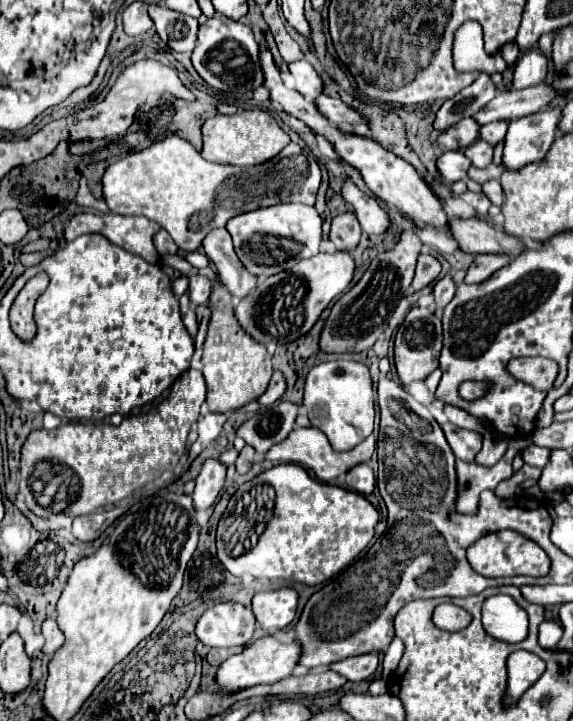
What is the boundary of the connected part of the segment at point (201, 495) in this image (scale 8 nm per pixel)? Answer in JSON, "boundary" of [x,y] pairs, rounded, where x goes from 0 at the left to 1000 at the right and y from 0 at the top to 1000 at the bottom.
{"boundary":[[[358,638],[354,652],[340,666],[340,680],[333,685],[340,707],[361,707],[375,699],[393,669],[393,646],[382,638]]]}

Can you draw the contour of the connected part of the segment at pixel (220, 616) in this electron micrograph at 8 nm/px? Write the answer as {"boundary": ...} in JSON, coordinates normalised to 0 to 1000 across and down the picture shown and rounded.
{"boundary":[[[386,835],[365,843],[344,863],[344,885],[358,896],[407,899],[428,896],[445,874],[438,843],[417,835]]]}

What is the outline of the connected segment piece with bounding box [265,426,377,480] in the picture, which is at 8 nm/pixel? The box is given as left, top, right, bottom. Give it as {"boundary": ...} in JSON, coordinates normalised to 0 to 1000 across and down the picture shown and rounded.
{"boundary":[[[539,591],[539,594],[515,594],[501,610],[480,616],[466,630],[462,635],[466,638],[476,638],[476,641],[515,641],[515,644],[525,644],[525,646],[536,646],[550,655],[550,660],[557,666],[581,666],[588,663],[592,657],[602,657],[609,655],[613,646],[623,646],[623,644],[634,644],[634,641],[644,641],[647,630],[654,627],[654,605],[644,605],[637,607],[620,624],[606,624],[606,627],[585,627],[578,621],[578,616],[571,613],[571,605],[564,599],[557,599],[553,594]]]}

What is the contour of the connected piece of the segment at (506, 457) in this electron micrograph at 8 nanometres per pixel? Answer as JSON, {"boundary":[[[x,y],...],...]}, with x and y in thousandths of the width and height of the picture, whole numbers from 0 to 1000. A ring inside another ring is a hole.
{"boundary":[[[927,605],[888,610],[888,619],[878,630],[878,635],[860,646],[839,646],[829,638],[808,641],[794,638],[798,652],[798,693],[794,693],[794,710],[801,713],[829,713],[836,702],[836,688],[843,680],[860,680],[874,666],[885,666],[895,657],[892,641],[895,632],[927,616]]]}

